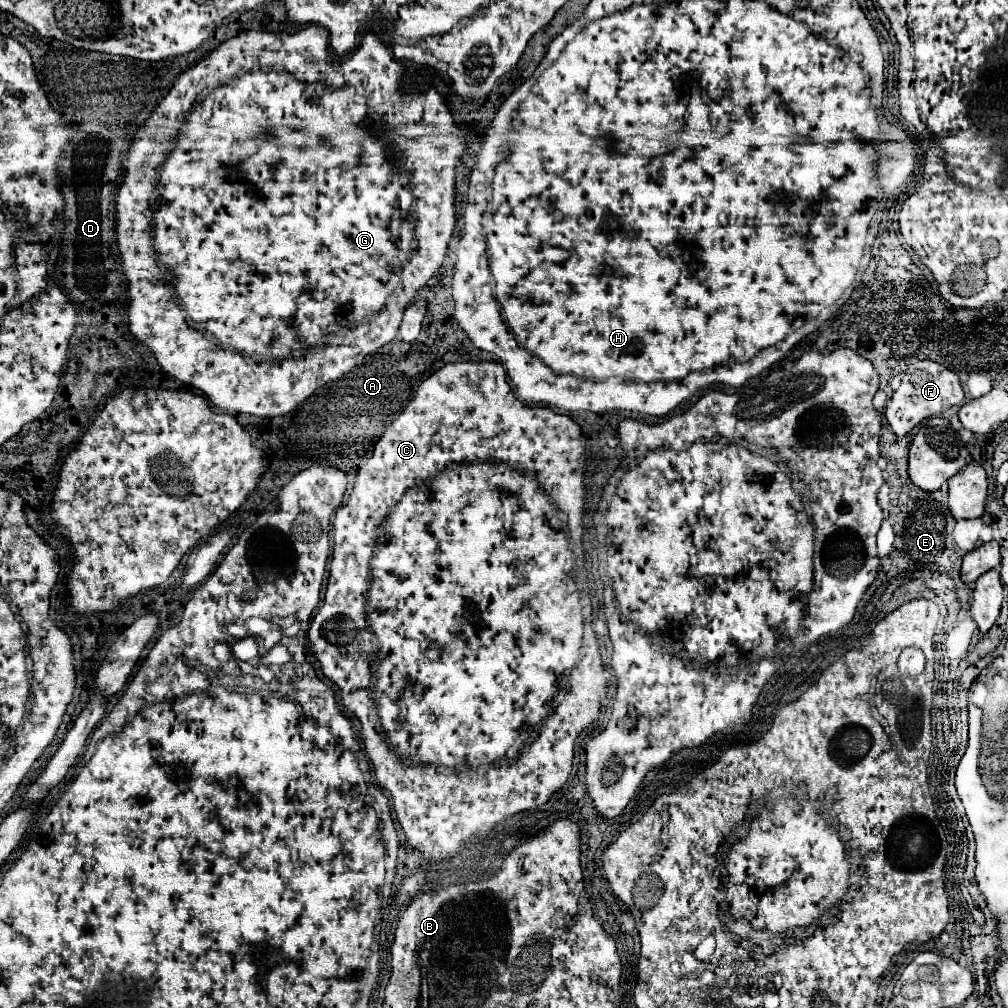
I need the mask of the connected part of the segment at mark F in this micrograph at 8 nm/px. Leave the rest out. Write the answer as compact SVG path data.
M919 360L913 362L901 380L901 386L895 390L895 394L889 400L889 406L885 408L885 418L887 424L891 426L891 430L897 436L909 434L913 426L917 426L921 420L937 416L945 410L949 410L951 406L961 406L965 402L965 392L961 388L959 376L947 368L943 368L941 364L933 362L933 360Z

